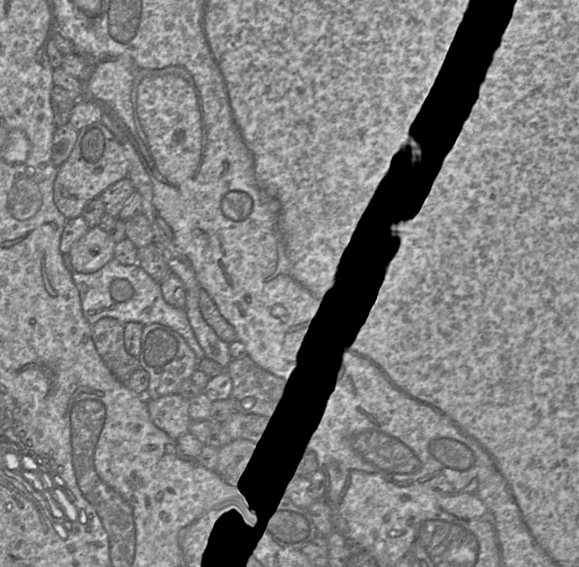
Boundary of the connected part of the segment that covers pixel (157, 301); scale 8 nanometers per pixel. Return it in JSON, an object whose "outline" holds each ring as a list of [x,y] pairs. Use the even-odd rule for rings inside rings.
{"outline":[[[112,259],[96,272],[81,273],[70,270],[70,273],[79,292],[83,315],[91,326],[105,317],[114,318],[124,325],[129,322],[138,322],[144,326],[153,323],[162,324],[185,339],[198,361],[206,358],[190,325],[186,310],[169,305],[163,297],[161,284],[137,263],[122,265],[116,259]]]}

